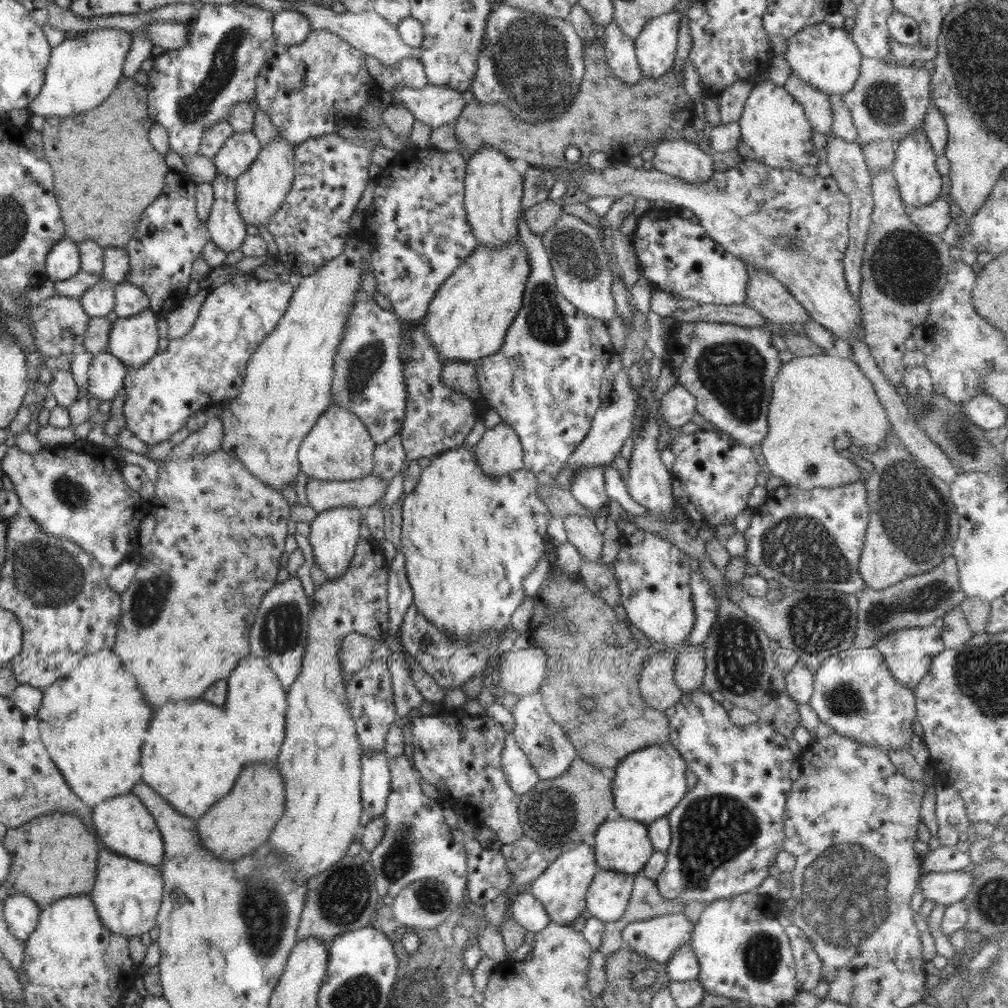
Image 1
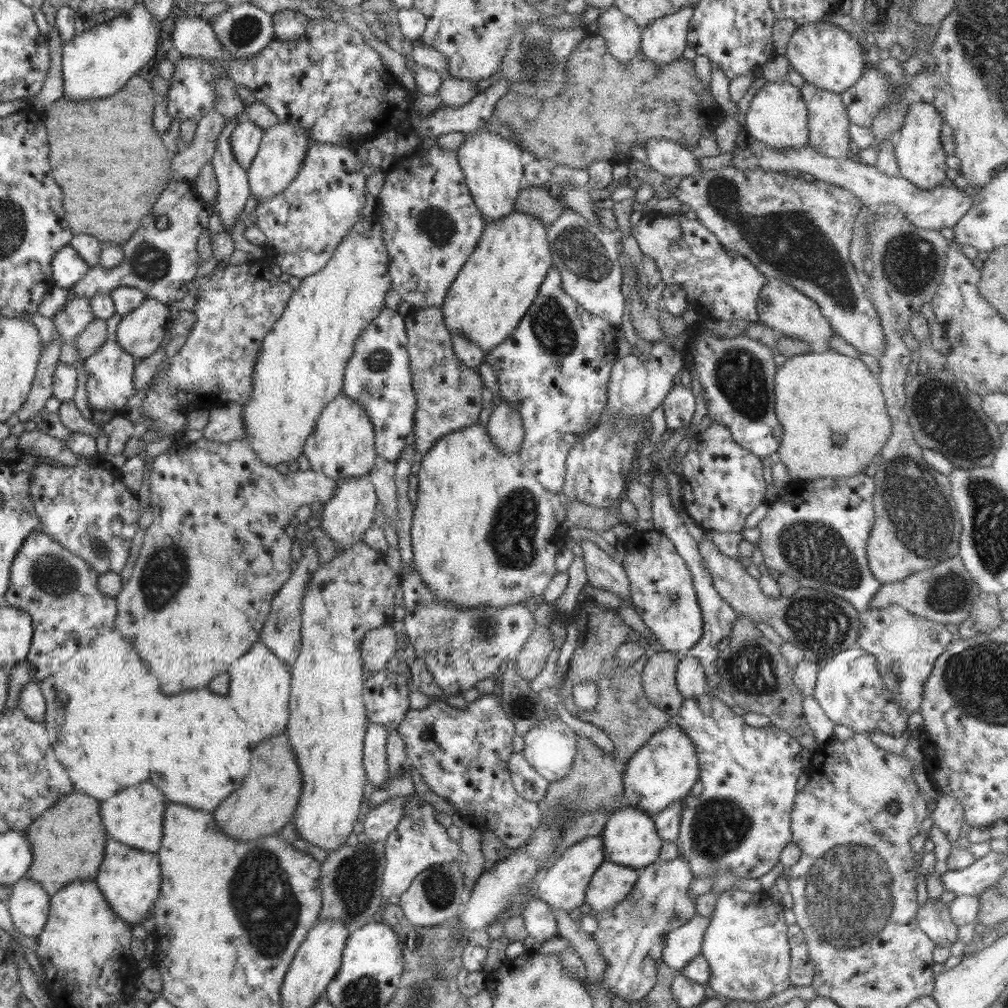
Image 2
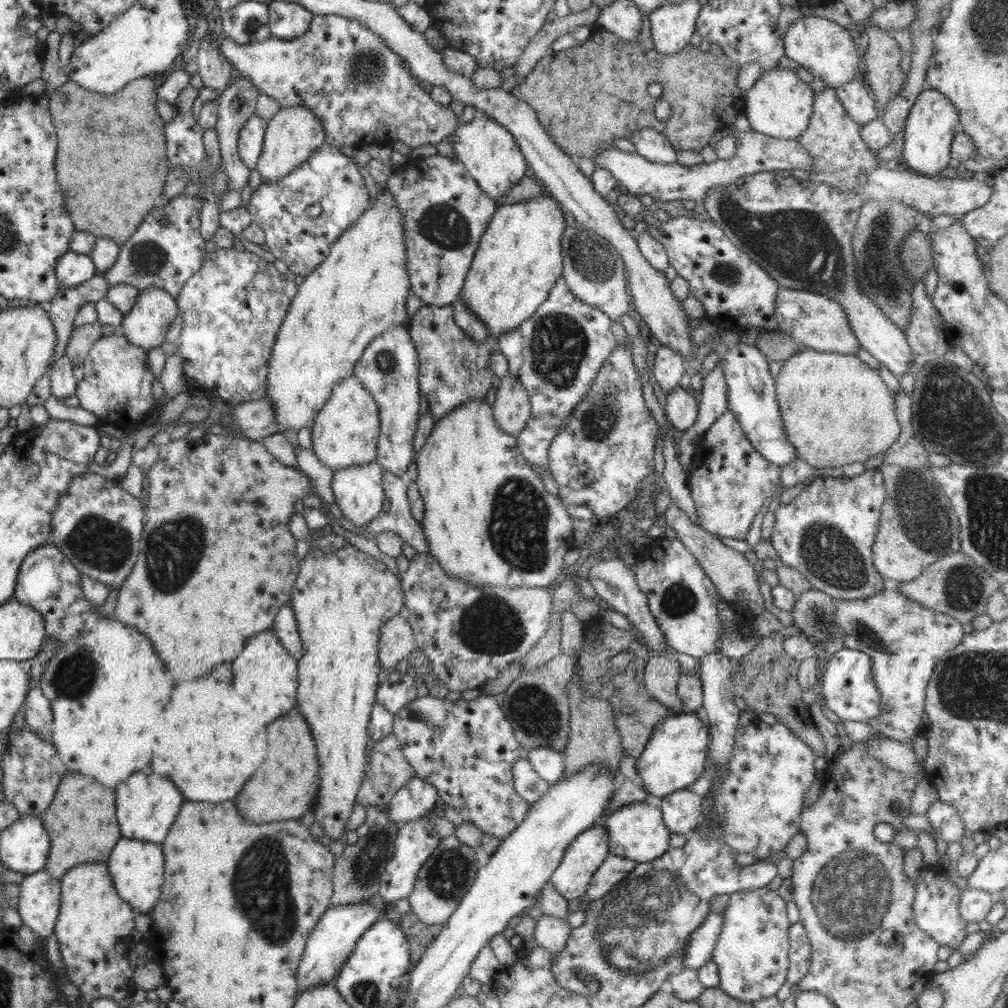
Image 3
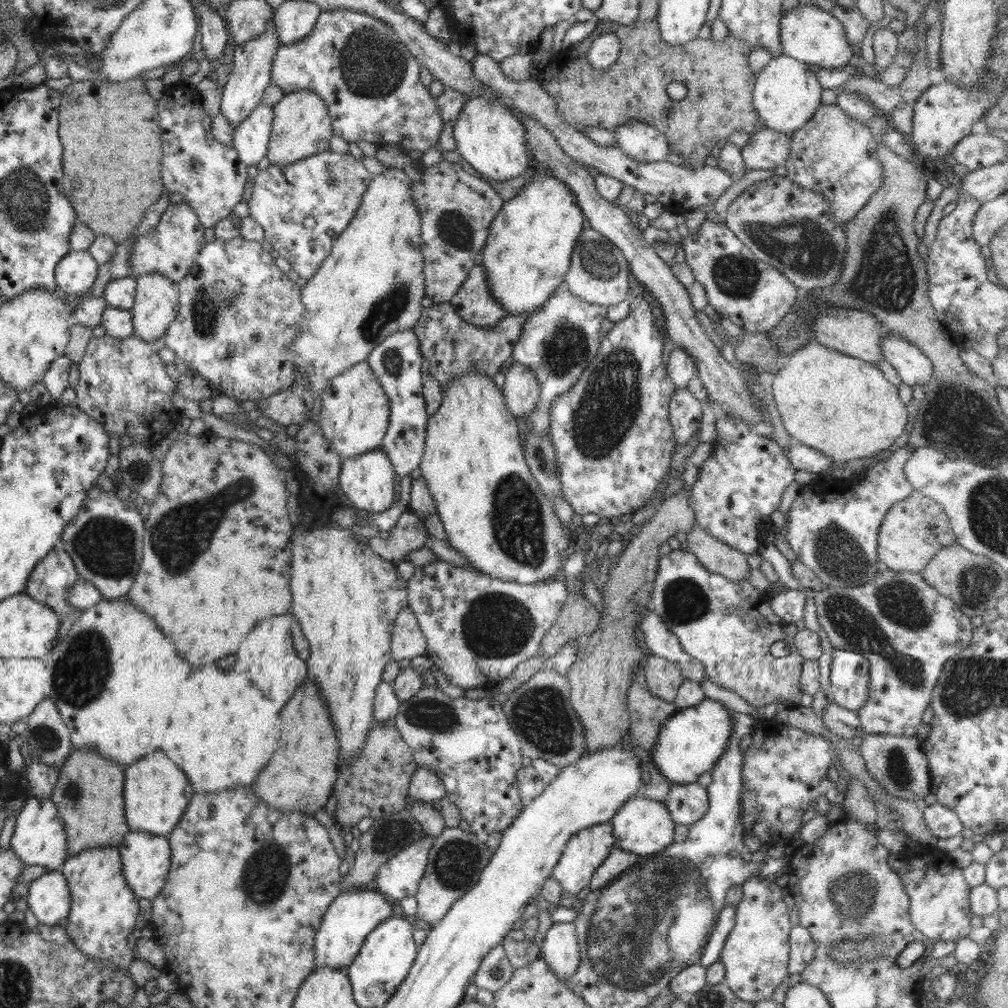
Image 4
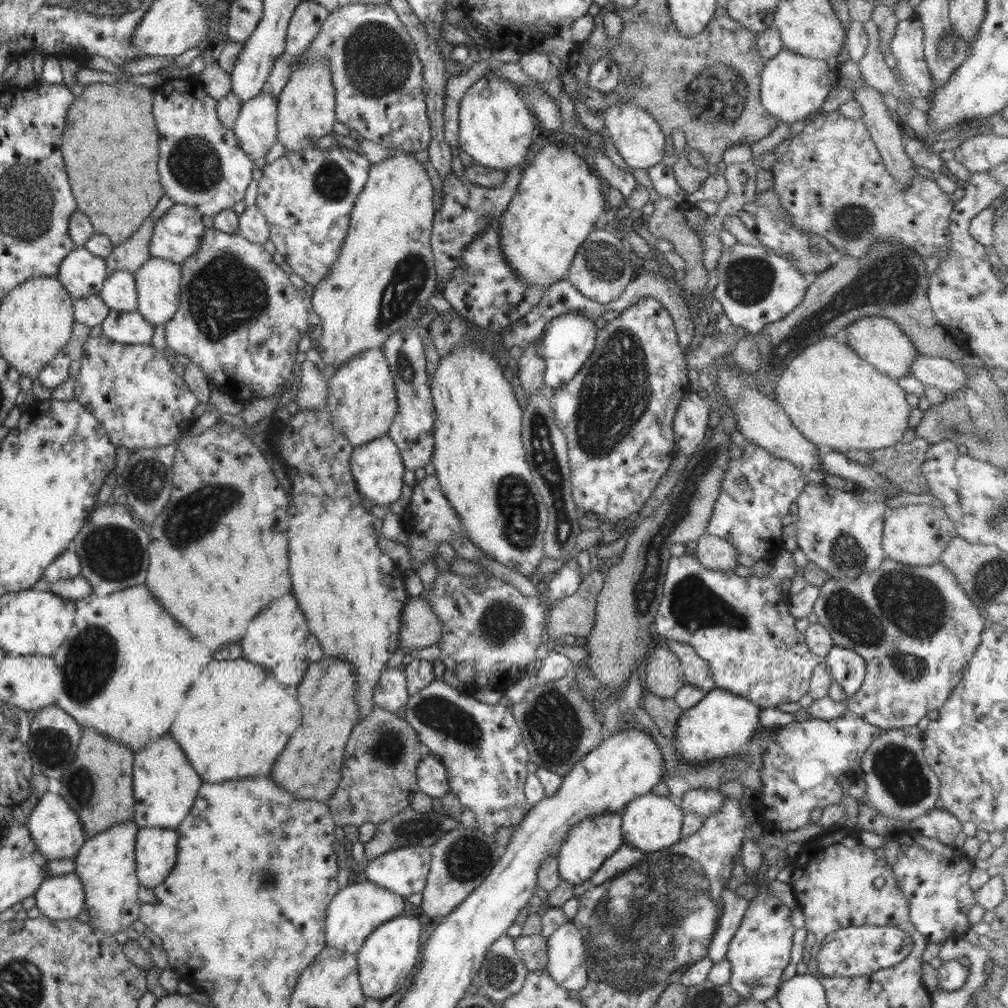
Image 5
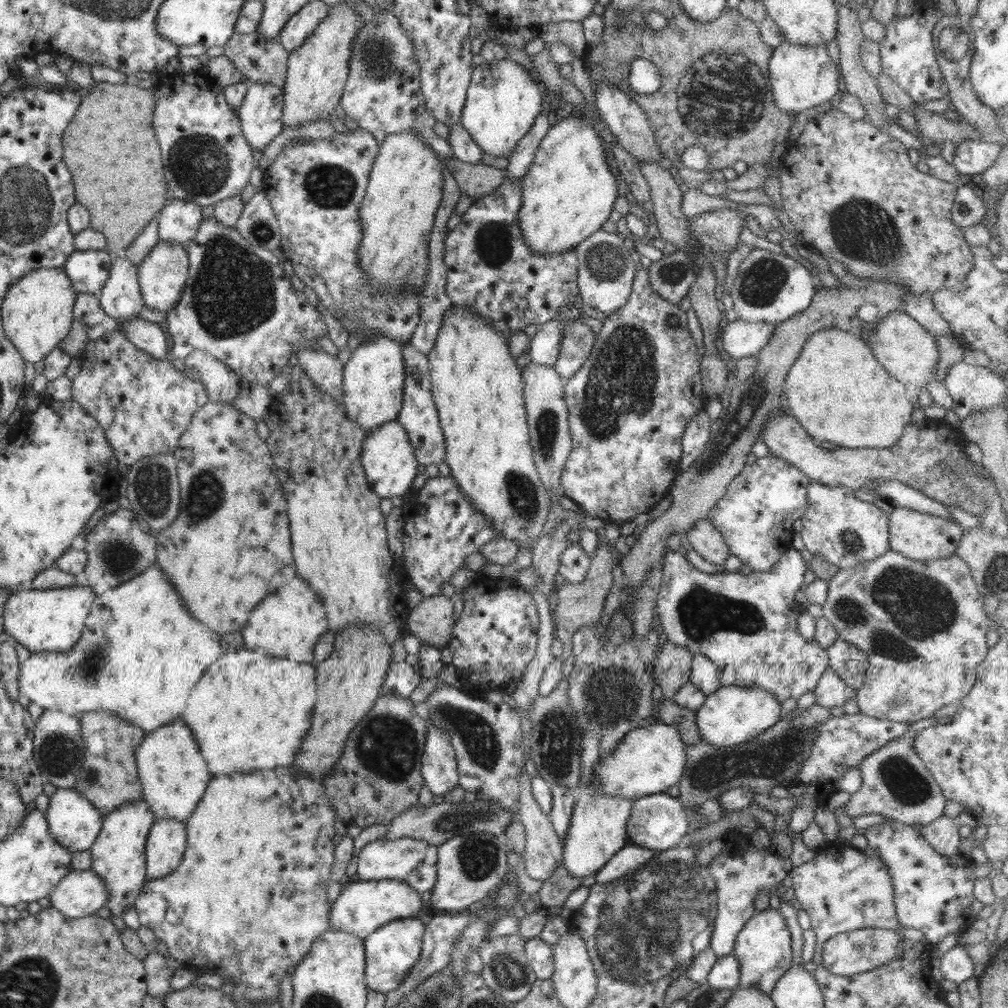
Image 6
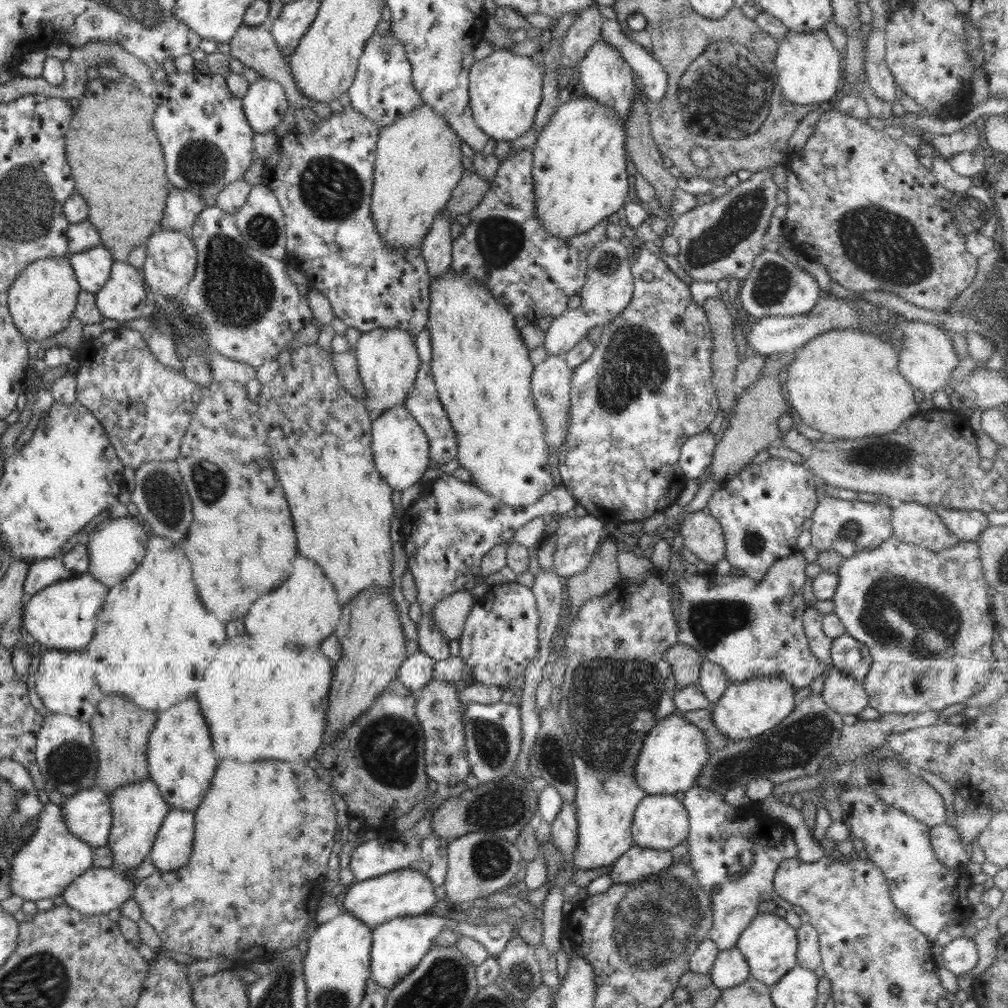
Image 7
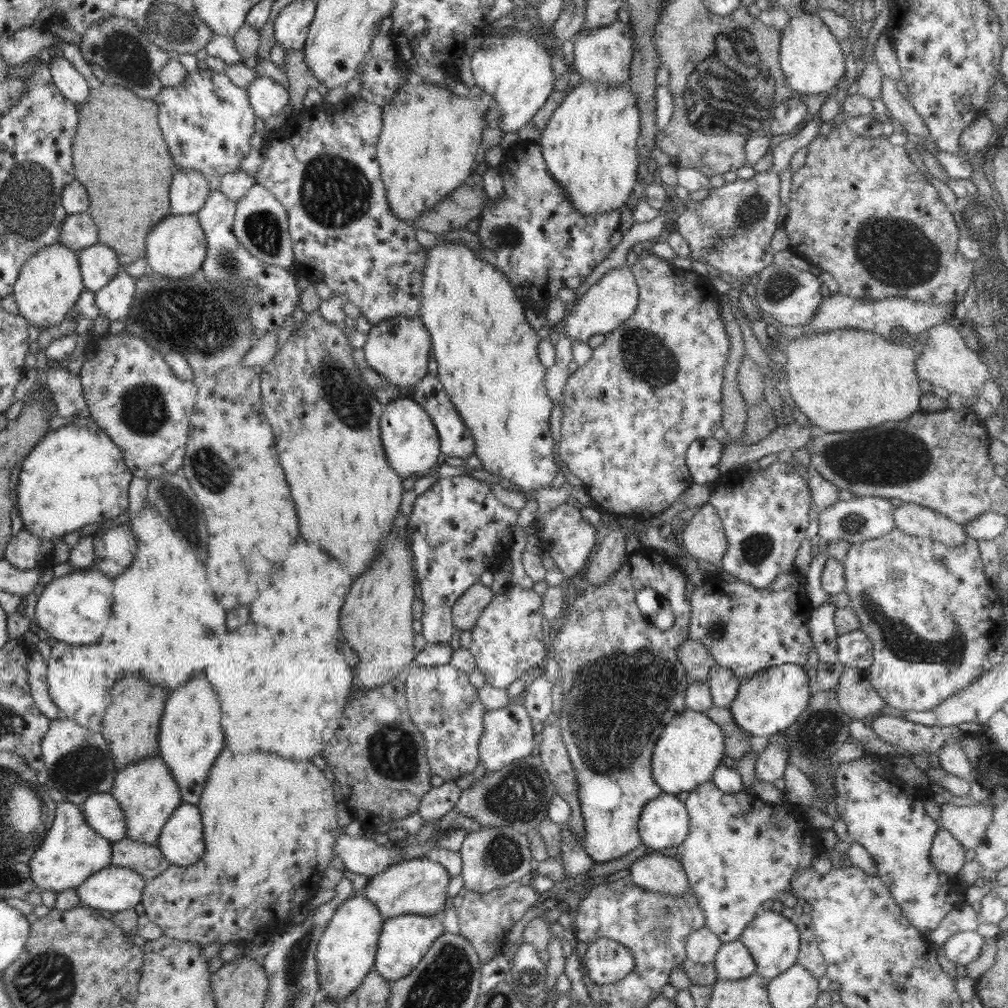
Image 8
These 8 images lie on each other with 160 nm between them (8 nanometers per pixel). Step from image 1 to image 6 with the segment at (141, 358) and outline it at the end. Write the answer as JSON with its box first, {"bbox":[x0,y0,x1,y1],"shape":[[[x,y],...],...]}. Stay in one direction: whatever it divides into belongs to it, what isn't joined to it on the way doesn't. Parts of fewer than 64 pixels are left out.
{"bbox":[137,240,190,313],"shape":[[[160,240],[157,246],[150,250],[148,257],[144,258],[142,263],[137,267],[144,304],[150,310],[157,310],[164,313],[174,308],[185,289],[189,267],[190,262],[184,246]]]}

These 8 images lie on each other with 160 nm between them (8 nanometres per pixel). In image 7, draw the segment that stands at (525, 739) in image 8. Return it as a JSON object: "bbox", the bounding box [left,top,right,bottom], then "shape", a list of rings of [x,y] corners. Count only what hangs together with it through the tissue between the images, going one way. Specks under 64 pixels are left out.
{"bbox":[462,700,522,784],"shape":[[[501,700],[492,704],[471,702],[466,704],[463,714],[465,714],[462,717],[462,722],[464,729],[466,729],[467,759],[471,764],[470,772],[476,776],[479,784],[502,780],[502,778],[511,774],[511,771],[516,767],[517,758],[522,747],[522,727],[519,707],[512,703],[504,703]]]}

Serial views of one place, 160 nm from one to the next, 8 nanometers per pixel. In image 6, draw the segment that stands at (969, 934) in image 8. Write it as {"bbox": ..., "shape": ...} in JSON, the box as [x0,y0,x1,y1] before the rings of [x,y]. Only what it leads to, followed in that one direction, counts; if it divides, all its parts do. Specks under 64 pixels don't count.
{"bbox":[940,945,978,985],"shape":[[[955,945],[948,952],[942,954],[940,958],[940,972],[943,978],[950,980],[950,982],[955,982],[959,985],[961,982],[978,974],[970,955],[962,946]]]}

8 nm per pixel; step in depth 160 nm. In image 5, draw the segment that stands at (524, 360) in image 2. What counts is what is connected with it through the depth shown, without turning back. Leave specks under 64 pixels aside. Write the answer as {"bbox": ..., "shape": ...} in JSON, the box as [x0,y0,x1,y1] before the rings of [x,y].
{"bbox":[537,312,597,391],"shape":[[[579,312],[562,314],[548,321],[537,344],[537,353],[546,361],[543,380],[546,387],[553,391],[574,378],[596,346],[597,331],[594,321]]]}

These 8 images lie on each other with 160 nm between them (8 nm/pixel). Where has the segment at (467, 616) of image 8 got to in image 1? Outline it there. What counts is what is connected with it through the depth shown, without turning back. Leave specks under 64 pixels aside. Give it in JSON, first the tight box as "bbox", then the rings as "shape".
{"bbox":[339,633,382,674],"shape":[[[357,633],[343,637],[342,645],[339,648],[342,671],[349,674],[360,668],[366,668],[366,664],[370,664],[374,660],[372,655],[374,645],[382,640],[382,638],[376,640]]]}

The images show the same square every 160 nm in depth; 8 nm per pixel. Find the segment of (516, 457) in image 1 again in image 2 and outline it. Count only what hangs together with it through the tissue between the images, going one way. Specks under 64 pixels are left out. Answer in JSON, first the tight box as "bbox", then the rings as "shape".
{"bbox":[486,394,524,454],"shape":[[[500,394],[498,401],[486,425],[490,442],[505,454],[517,453],[524,438],[520,413]]]}

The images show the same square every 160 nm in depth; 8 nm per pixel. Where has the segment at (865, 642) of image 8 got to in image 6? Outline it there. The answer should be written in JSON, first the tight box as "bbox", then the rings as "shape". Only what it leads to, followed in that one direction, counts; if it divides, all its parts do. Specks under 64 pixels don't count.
{"bbox":[826,639,870,691],"shape":[[[837,639],[826,652],[829,656],[829,668],[846,685],[856,691],[860,689],[865,680],[865,672],[870,666],[866,653],[841,639]]]}

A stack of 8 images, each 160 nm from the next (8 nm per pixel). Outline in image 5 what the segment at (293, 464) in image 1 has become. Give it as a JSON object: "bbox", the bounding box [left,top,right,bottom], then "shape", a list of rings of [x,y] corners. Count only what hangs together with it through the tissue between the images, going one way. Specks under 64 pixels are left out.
{"bbox":[299,149,437,368],"shape":[[[402,149],[388,150],[388,159],[371,164],[369,178],[352,207],[346,238],[338,262],[314,287],[311,303],[314,312],[320,317],[322,334],[311,339],[303,336],[299,342],[302,356],[311,348],[320,353],[322,365],[339,368],[351,358],[371,348],[381,348],[384,341],[397,330],[422,316],[432,292],[435,290],[437,276],[434,255],[430,244],[434,222],[434,188],[426,173],[424,163],[418,162],[414,154]]]}

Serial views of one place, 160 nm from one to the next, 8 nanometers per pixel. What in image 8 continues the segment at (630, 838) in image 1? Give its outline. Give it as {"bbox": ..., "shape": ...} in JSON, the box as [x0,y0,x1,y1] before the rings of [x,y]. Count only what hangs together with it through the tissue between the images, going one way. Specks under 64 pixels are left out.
{"bbox":[638,793,689,850],"shape":[[[668,793],[645,802],[638,830],[642,844],[654,850],[682,844],[689,833],[689,814],[685,803]]]}

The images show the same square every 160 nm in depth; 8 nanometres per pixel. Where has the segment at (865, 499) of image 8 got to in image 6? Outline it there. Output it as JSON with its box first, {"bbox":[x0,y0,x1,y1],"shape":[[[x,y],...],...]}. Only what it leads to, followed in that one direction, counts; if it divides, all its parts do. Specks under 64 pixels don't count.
{"bbox":[801,481,891,568],"shape":[[[811,481],[807,488],[807,507],[801,518],[802,540],[810,554],[821,556],[839,568],[852,568],[861,562],[870,562],[891,550],[888,514],[885,510],[876,507],[874,502],[860,501],[854,493],[853,488],[823,485],[818,481]]]}

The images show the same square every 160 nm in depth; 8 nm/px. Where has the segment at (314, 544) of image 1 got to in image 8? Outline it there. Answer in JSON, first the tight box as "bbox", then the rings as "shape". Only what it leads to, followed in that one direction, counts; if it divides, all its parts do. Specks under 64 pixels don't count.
{"bbox":[379,398,441,479],"shape":[[[411,398],[387,403],[382,409],[379,427],[386,460],[402,479],[423,477],[430,468],[437,466],[441,452],[438,431],[420,404]]]}

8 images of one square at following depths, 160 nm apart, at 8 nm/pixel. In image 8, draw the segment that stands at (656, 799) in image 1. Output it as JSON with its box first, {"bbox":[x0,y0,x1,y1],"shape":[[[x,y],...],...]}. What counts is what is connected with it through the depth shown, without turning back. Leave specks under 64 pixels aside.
{"bbox":[728,664,810,738],"shape":[[[782,664],[743,679],[737,697],[728,709],[734,722],[752,737],[770,738],[786,730],[804,712],[810,695],[810,680],[806,669],[796,664]]]}

